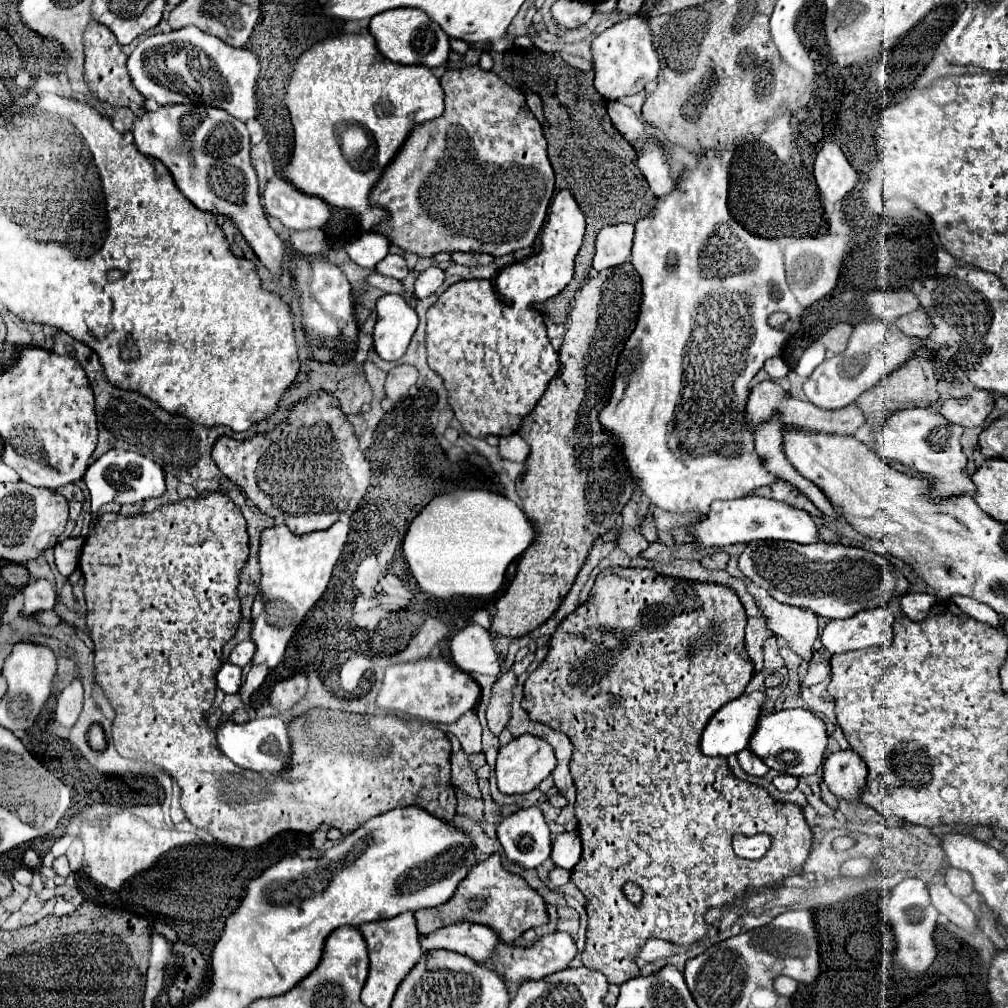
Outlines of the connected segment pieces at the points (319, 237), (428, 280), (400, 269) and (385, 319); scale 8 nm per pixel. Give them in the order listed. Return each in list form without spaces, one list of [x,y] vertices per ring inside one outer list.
[[[293,230],[291,244],[297,252],[303,252],[305,256],[325,254],[329,250],[329,240],[323,230]]]
[[[439,266],[427,268],[415,280],[415,296],[417,298],[427,298],[429,294],[437,292],[437,288],[443,284],[443,278],[445,278],[445,274],[443,274],[443,270]]]
[[[387,254],[375,268],[377,272],[385,274],[385,276],[391,276],[395,280],[405,280],[405,276],[409,274],[409,268],[407,268],[407,262],[403,256],[399,254]]]
[[[385,294],[377,300],[375,352],[383,360],[399,360],[417,330],[417,312],[397,294]]]

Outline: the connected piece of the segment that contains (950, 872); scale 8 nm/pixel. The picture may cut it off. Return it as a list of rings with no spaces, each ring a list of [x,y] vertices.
[[[947,868],[947,872],[945,872],[943,878],[945,878],[945,884],[949,886],[949,890],[955,896],[959,896],[959,898],[965,898],[965,896],[969,896],[973,892],[973,880],[971,880],[971,876],[967,872],[959,870],[959,868]]]

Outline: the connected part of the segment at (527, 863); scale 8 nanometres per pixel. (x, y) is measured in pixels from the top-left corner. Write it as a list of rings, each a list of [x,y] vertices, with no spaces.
[[[521,808],[503,818],[497,826],[497,840],[501,842],[509,862],[521,868],[537,868],[551,854],[549,826],[539,808]]]

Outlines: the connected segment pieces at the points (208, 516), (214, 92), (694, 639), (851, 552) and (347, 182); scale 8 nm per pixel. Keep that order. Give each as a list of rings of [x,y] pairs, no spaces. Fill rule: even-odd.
[[[213,492],[213,494],[205,494],[199,498],[187,498],[187,500],[179,500],[175,504],[167,504],[161,506],[159,510],[151,512],[151,514],[137,514],[137,516],[121,516],[121,514],[105,514],[99,518],[97,526],[89,532],[89,536],[85,538],[85,546],[81,550],[81,558],[79,558],[79,568],[83,572],[85,578],[85,600],[87,600],[87,626],[91,632],[91,640],[95,642],[95,684],[101,686],[101,690],[105,692],[105,698],[109,700],[111,708],[115,710],[115,720],[113,720],[113,744],[117,748],[117,752],[125,758],[131,760],[143,760],[143,762],[153,762],[157,766],[161,766],[163,770],[167,770],[177,784],[181,786],[183,794],[181,794],[181,808],[187,816],[187,820],[195,826],[201,828],[205,832],[209,832],[215,840],[219,840],[225,846],[233,846],[233,848],[255,848],[265,844],[269,838],[273,838],[279,832],[287,832],[287,830],[295,830],[295,832],[307,832],[313,834],[319,830],[321,824],[333,826],[343,830],[343,834],[349,834],[353,830],[357,830],[363,822],[367,822],[373,816],[379,816],[383,812],[389,812],[393,808],[403,808],[403,806],[419,806],[425,812],[429,812],[431,816],[441,818],[443,822],[453,822],[457,810],[457,798],[455,798],[455,788],[451,784],[451,742],[447,738],[447,734],[427,722],[419,722],[419,720],[405,720],[393,714],[387,716],[363,716],[363,720],[351,720],[351,716],[347,712],[343,712],[343,716],[323,716],[321,712],[307,712],[303,716],[297,716],[295,720],[289,722],[289,736],[291,736],[291,760],[287,764],[287,768],[283,770],[283,774],[279,776],[265,776],[265,774],[257,774],[257,772],[247,772],[245,768],[239,768],[237,764],[233,764],[231,760],[227,760],[227,756],[223,756],[223,752],[219,752],[219,746],[215,744],[215,732],[205,724],[205,710],[211,708],[213,700],[215,700],[215,674],[217,668],[221,666],[221,650],[223,644],[227,640],[233,638],[237,624],[241,620],[241,608],[239,608],[239,598],[237,598],[237,586],[239,586],[239,572],[247,560],[249,554],[249,542],[247,542],[247,528],[245,528],[245,518],[241,514],[241,510],[229,500],[229,496],[221,494],[221,492]],[[363,736],[371,736],[371,740],[383,740],[383,748],[379,748],[379,752],[375,752],[375,748],[367,748],[367,752],[363,752]]]
[[[181,28],[169,34],[153,34],[145,38],[127,60],[133,86],[157,104],[209,104],[217,106],[241,122],[255,118],[257,98],[255,84],[259,76],[259,60],[245,48],[233,48],[223,40],[201,32],[199,28]]]
[[[611,566],[603,570],[595,586],[589,594],[589,600],[581,604],[563,624],[557,626],[553,638],[551,638],[551,650],[547,658],[539,664],[537,670],[533,670],[525,682],[525,696],[523,696],[523,708],[527,710],[529,718],[533,722],[547,724],[563,734],[569,736],[573,744],[573,756],[571,756],[571,774],[577,788],[577,802],[575,802],[575,814],[579,820],[579,836],[583,842],[583,854],[579,864],[573,868],[571,882],[587,896],[587,914],[589,914],[589,926],[587,926],[587,944],[583,952],[583,964],[591,970],[599,970],[607,976],[611,984],[623,984],[635,976],[639,976],[639,968],[635,964],[635,956],[639,946],[645,944],[645,940],[651,938],[665,938],[675,944],[691,944],[705,936],[707,922],[703,914],[709,908],[735,902],[737,906],[743,906],[745,900],[735,900],[741,892],[747,888],[757,888],[769,882],[779,882],[789,878],[809,856],[809,848],[813,842],[813,832],[801,812],[795,804],[785,804],[773,800],[765,788],[757,784],[743,782],[733,776],[733,772],[727,766],[725,758],[709,758],[703,756],[699,750],[701,732],[707,726],[709,718],[727,702],[739,698],[747,686],[747,682],[753,676],[753,662],[745,652],[745,610],[737,598],[737,594],[725,586],[719,584],[701,584],[701,582],[689,582],[689,580],[675,580],[661,574],[651,574],[649,570],[641,568],[617,568]],[[767,832],[773,838],[773,844],[769,852],[761,860],[743,860],[735,856],[731,848],[731,840],[735,834],[757,834]],[[625,882],[637,882],[645,896],[639,904],[633,904],[623,894]]]
[[[759,540],[747,544],[737,560],[737,568],[755,586],[765,588],[777,602],[813,610],[823,618],[849,618],[861,610],[889,604],[895,596],[909,592],[911,582],[887,556],[843,544],[795,544]]]
[[[343,34],[331,40],[321,40],[313,44],[309,50],[305,50],[293,66],[289,86],[285,92],[285,106],[289,110],[291,124],[295,130],[295,144],[293,144],[293,154],[289,164],[299,172],[299,176],[311,176],[311,180],[303,178],[303,180],[287,180],[287,182],[291,182],[297,190],[305,194],[323,198],[329,206],[347,208],[353,214],[361,214],[363,230],[367,232],[373,232],[389,218],[387,208],[373,206],[369,202],[369,194],[379,182],[383,170],[393,162],[395,154],[401,150],[403,142],[407,140],[407,136],[417,124],[439,118],[445,110],[443,88],[435,78],[435,74],[431,72],[431,68],[417,66],[417,64],[403,66],[383,58],[377,52],[371,34]],[[349,124],[357,124],[365,128],[373,140],[373,146],[365,152],[365,156],[357,164],[355,162],[351,164],[343,156],[339,144],[339,132]]]

